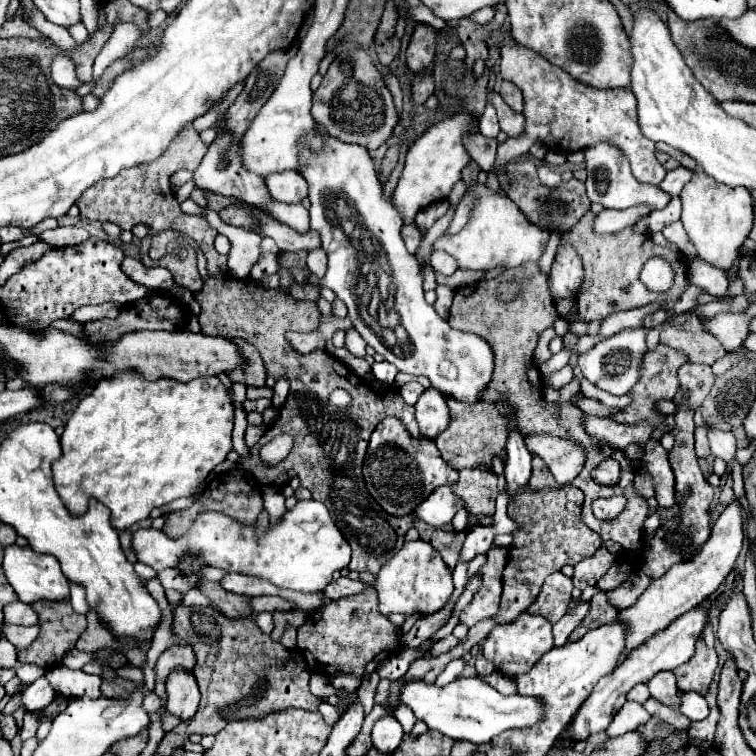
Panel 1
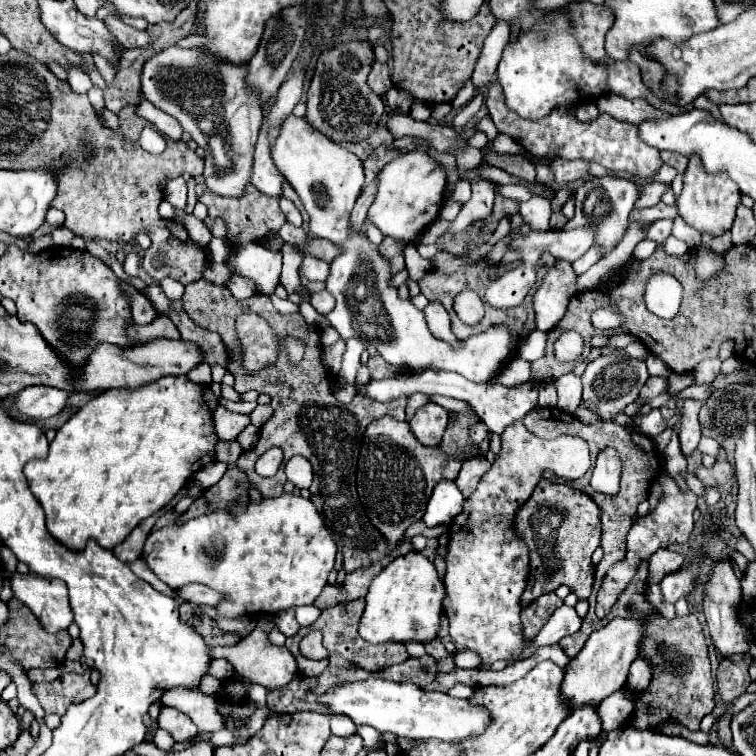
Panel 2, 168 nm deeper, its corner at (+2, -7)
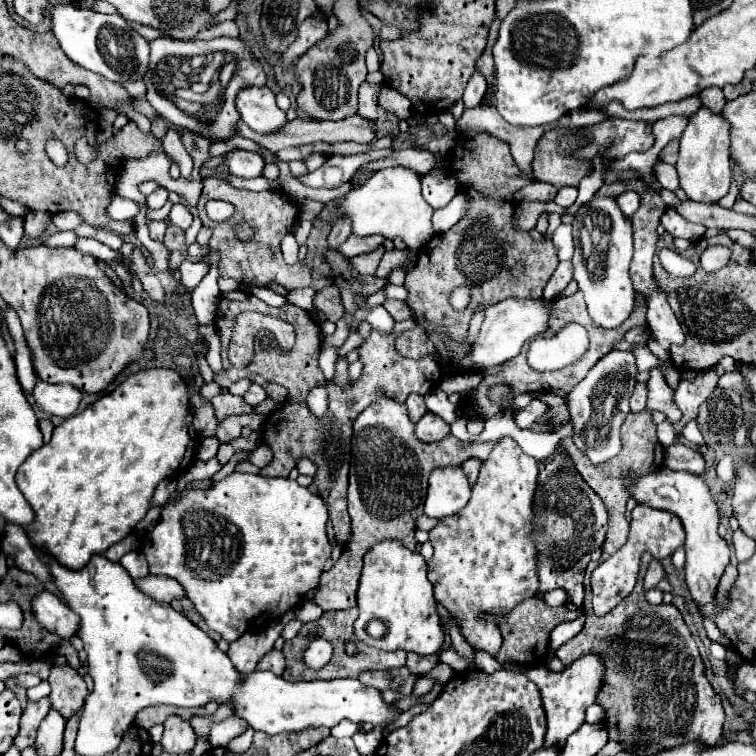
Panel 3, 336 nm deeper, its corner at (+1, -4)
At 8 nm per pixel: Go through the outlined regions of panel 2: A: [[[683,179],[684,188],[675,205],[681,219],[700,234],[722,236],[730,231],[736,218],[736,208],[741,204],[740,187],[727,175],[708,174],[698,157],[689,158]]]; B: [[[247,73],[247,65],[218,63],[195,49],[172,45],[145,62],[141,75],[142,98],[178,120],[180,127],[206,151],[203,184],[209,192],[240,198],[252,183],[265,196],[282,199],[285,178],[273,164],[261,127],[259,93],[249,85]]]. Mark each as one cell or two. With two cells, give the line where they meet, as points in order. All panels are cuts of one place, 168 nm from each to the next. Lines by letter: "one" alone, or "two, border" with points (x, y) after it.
A: one
B: two, border (261, 127), (257, 133), (255, 148), (252, 153), (251, 182)

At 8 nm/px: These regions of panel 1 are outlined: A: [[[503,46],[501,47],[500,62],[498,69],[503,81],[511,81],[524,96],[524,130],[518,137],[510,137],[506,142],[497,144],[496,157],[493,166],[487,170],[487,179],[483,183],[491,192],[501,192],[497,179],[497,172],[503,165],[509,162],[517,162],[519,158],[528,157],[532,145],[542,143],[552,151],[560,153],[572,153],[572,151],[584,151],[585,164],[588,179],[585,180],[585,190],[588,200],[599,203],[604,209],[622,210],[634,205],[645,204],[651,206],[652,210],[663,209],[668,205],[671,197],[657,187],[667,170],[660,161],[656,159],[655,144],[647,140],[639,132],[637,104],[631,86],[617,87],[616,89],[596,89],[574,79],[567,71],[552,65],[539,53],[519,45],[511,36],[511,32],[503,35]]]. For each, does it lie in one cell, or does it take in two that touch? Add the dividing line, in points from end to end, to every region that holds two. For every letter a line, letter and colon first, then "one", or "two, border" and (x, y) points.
A: two, border (582, 149), (594, 143), (609, 143), (626, 158), (631, 172), (638, 180), (656, 186)

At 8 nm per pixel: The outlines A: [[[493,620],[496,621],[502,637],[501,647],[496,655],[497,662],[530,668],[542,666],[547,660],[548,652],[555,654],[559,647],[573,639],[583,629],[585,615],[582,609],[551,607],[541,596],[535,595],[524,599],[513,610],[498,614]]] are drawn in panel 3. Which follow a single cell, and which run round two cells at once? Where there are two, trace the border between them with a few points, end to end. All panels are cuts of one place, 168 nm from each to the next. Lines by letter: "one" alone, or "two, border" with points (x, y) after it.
A: two, border (582, 614), (573, 620), (563, 621), (552, 629), (549, 635), (550, 651)

